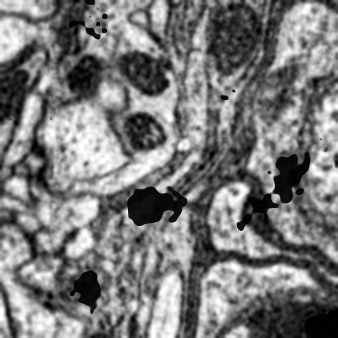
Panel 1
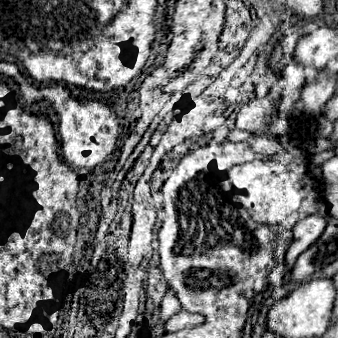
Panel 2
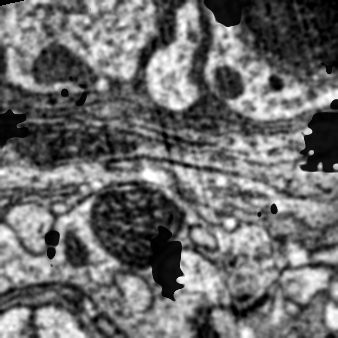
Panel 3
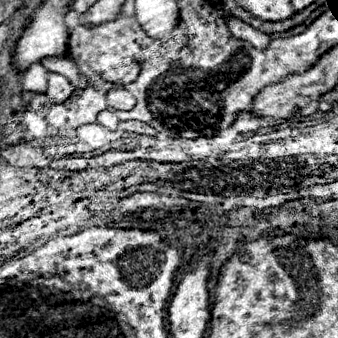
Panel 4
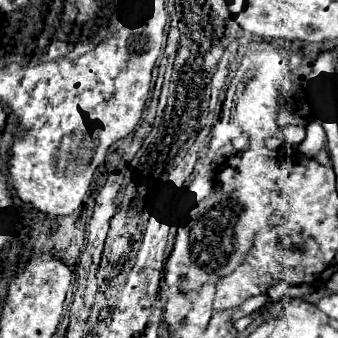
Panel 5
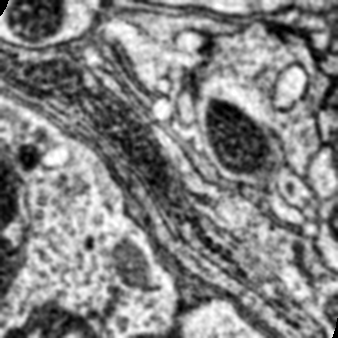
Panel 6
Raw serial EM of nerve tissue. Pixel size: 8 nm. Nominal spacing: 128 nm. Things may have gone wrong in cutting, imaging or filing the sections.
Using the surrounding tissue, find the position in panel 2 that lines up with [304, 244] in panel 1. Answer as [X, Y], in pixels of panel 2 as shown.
[37, 99]

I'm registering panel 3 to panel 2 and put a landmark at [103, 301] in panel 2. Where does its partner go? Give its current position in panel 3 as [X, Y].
[29, 149]

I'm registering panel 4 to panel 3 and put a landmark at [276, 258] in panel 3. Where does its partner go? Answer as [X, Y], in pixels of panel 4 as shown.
[45, 100]

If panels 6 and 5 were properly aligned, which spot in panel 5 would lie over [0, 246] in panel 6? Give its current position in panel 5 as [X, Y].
[32, 40]

